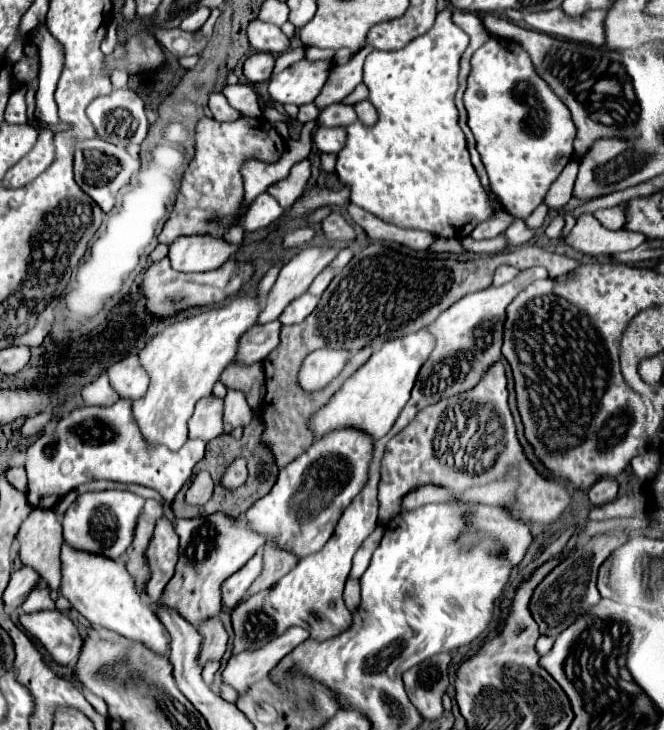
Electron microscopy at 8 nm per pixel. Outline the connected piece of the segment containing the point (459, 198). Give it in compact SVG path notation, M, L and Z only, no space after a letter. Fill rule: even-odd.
M450 10L436 16L434 26L396 52L374 50L366 56L364 84L370 90L370 102L378 110L378 122L372 128L354 122L348 126L348 144L337 154L336 174L344 184L352 184L350 202L372 212L376 218L412 230L424 230L442 238L466 238L476 224L492 218L488 194L470 162L464 132L458 126L454 92L458 90L460 56L468 46L468 36L450 20Z

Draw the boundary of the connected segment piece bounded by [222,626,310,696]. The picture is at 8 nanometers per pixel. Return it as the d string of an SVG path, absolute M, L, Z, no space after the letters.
M292 626L288 628L282 636L274 638L268 646L252 650L252 652L242 652L238 656L232 656L222 672L222 678L228 686L232 686L238 696L248 694L248 690L258 684L262 678L268 676L268 672L296 646L306 642L310 636L308 630Z

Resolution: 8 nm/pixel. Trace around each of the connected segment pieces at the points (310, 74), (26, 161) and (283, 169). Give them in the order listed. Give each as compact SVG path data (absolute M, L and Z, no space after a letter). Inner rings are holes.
M302 58L300 62L288 66L284 72L272 76L268 92L272 100L278 100L282 104L310 104L320 94L332 66L332 60L310 62Z
M40 128L40 136L34 148L28 152L28 156L16 162L6 173L3 179L3 185L6 188L20 188L32 182L52 164L52 160L56 160L56 154L52 148L52 136L54 132L50 128Z
M312 120L304 124L304 136L299 140L290 139L289 149L284 152L282 158L274 164L262 164L256 160L248 160L242 166L242 176L244 176L244 198L240 204L240 210L246 210L248 204L264 192L270 184L278 182L289 175L292 164L300 158L307 158L312 148L312 132L318 128L318 120Z

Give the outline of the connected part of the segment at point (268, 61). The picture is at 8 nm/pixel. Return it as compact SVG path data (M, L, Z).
M256 52L256 54L248 56L244 62L244 76L254 84L270 80L272 70L274 70L274 56L272 54Z

